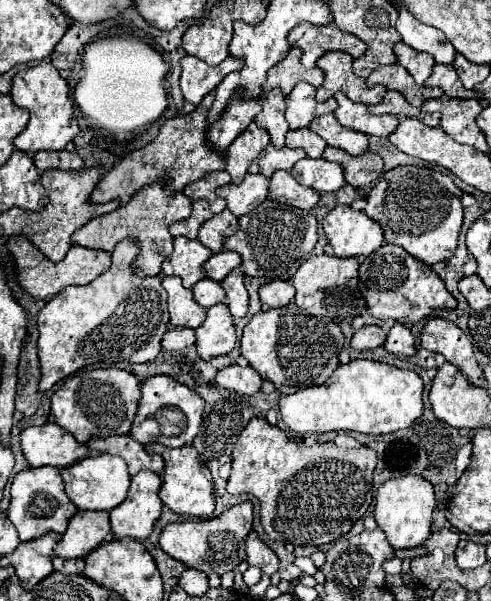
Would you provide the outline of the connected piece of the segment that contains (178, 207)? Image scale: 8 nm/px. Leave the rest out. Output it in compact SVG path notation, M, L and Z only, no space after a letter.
M151 184L143 190L139 190L139 194L135 194L127 206L121 206L107 216L93 218L87 226L75 230L71 236L71 244L83 246L83 248L93 248L93 250L113 250L113 246L117 242L131 238L131 240L139 242L139 248L141 248L139 256L131 264L133 272L141 278L157 276L161 272L163 260L173 252L173 238L169 234L169 226L173 222L185 220L189 216L189 212L191 212L191 200L183 192L169 198L159 184Z

